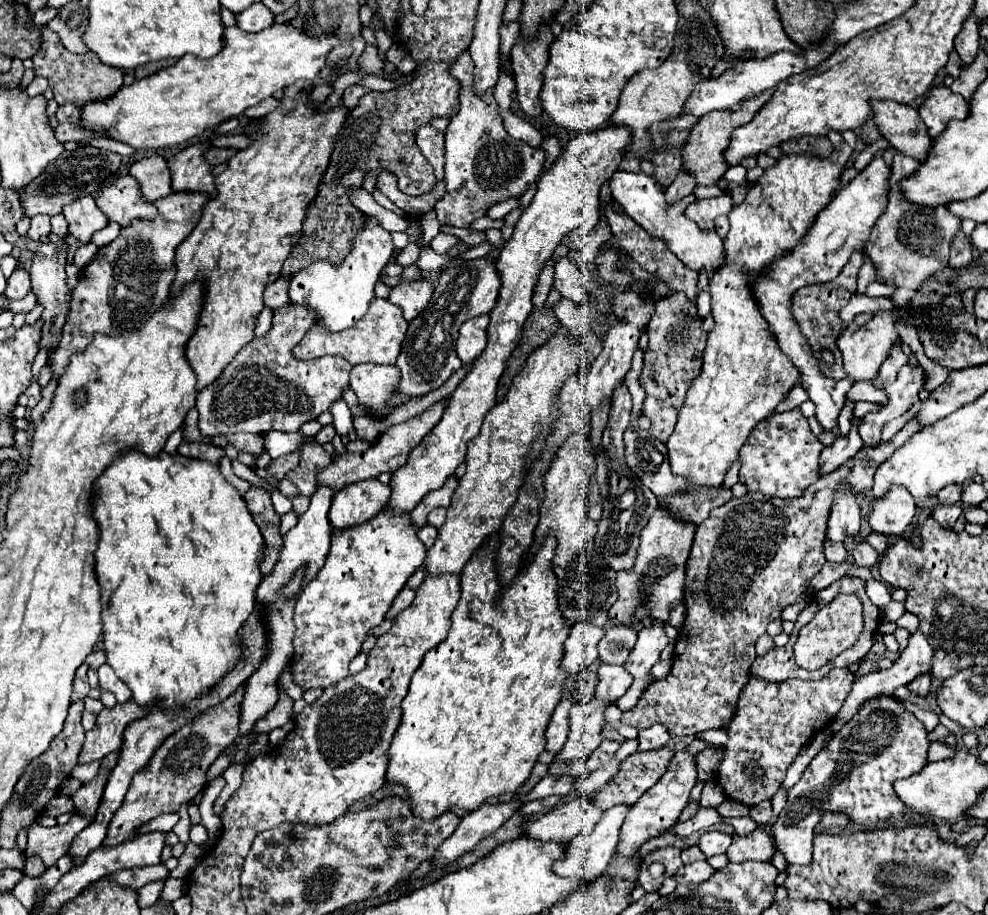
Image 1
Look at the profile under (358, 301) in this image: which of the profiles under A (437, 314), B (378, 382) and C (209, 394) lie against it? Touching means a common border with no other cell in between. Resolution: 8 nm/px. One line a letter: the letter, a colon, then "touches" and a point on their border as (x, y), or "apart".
A: apart
B: apart
C: touches (307, 306)

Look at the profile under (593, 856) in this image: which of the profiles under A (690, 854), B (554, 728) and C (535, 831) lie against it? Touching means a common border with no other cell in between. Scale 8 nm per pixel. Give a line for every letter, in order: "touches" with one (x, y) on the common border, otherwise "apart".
A: apart
B: apart
C: touches (585, 833)

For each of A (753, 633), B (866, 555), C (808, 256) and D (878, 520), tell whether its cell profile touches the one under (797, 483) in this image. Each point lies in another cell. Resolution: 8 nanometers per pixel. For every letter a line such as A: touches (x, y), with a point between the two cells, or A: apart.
A: touches (784, 497)
B: apart
C: touches (819, 442)
D: apart

